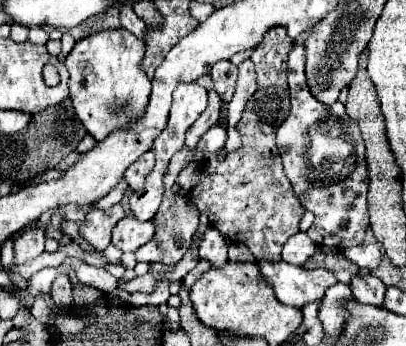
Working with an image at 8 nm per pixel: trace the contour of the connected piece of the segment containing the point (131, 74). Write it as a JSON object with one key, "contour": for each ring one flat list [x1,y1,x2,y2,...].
{"contour":[[124,29,94,33,78,41,68,53,64,65,70,71,70,101,88,135,92,135,96,141,104,141,112,129,138,119,148,105,150,79,144,77,140,67,142,57,144,41,136,39]]}

